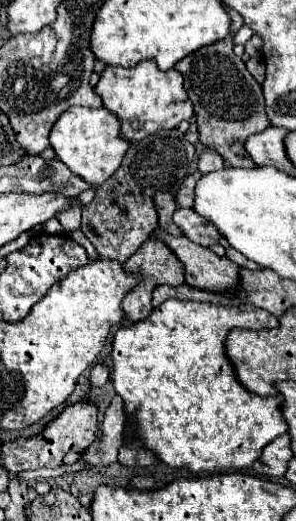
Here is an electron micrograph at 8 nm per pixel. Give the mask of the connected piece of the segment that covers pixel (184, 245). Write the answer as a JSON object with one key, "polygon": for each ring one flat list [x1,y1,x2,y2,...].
{"polygon":[[156,229,152,237,164,241,178,257,178,261,184,265,184,281,188,285,206,291,232,291,232,287,236,287,236,275,240,267,226,257,218,257,206,247,200,247,184,237,172,237,160,229]]}

